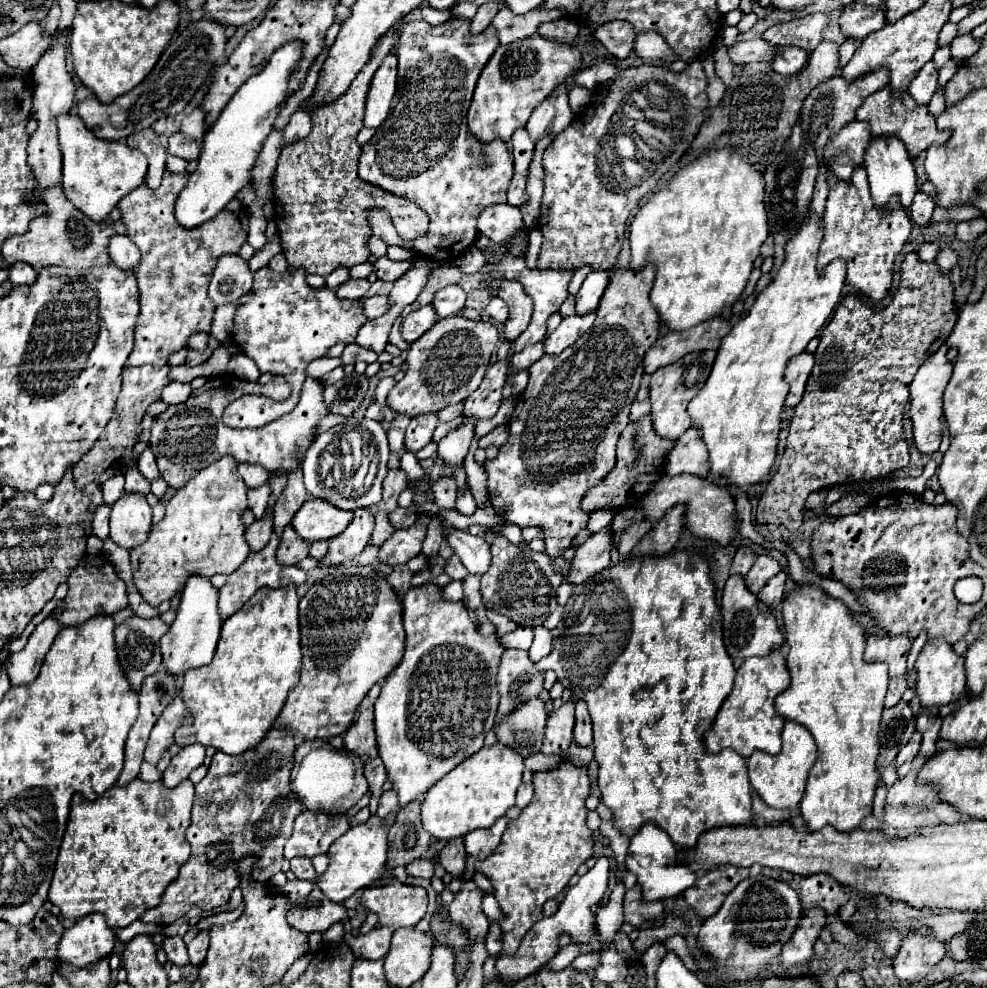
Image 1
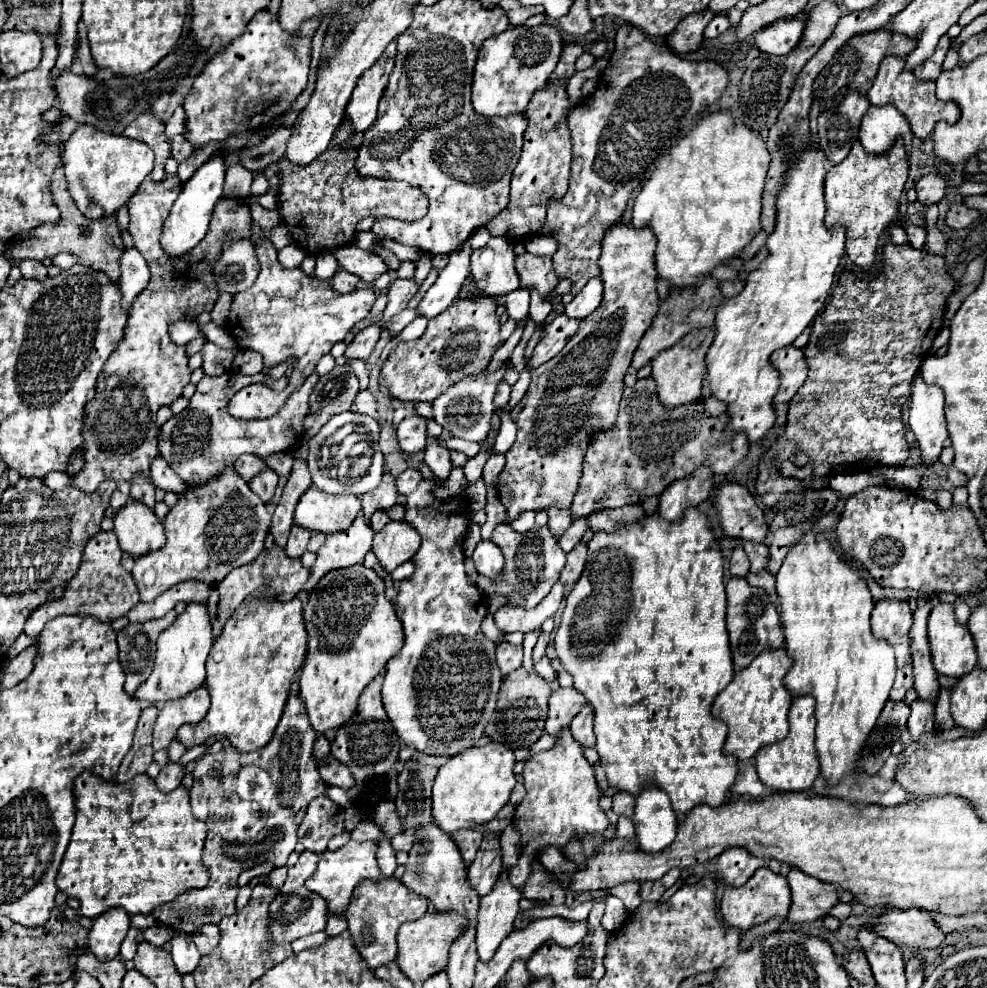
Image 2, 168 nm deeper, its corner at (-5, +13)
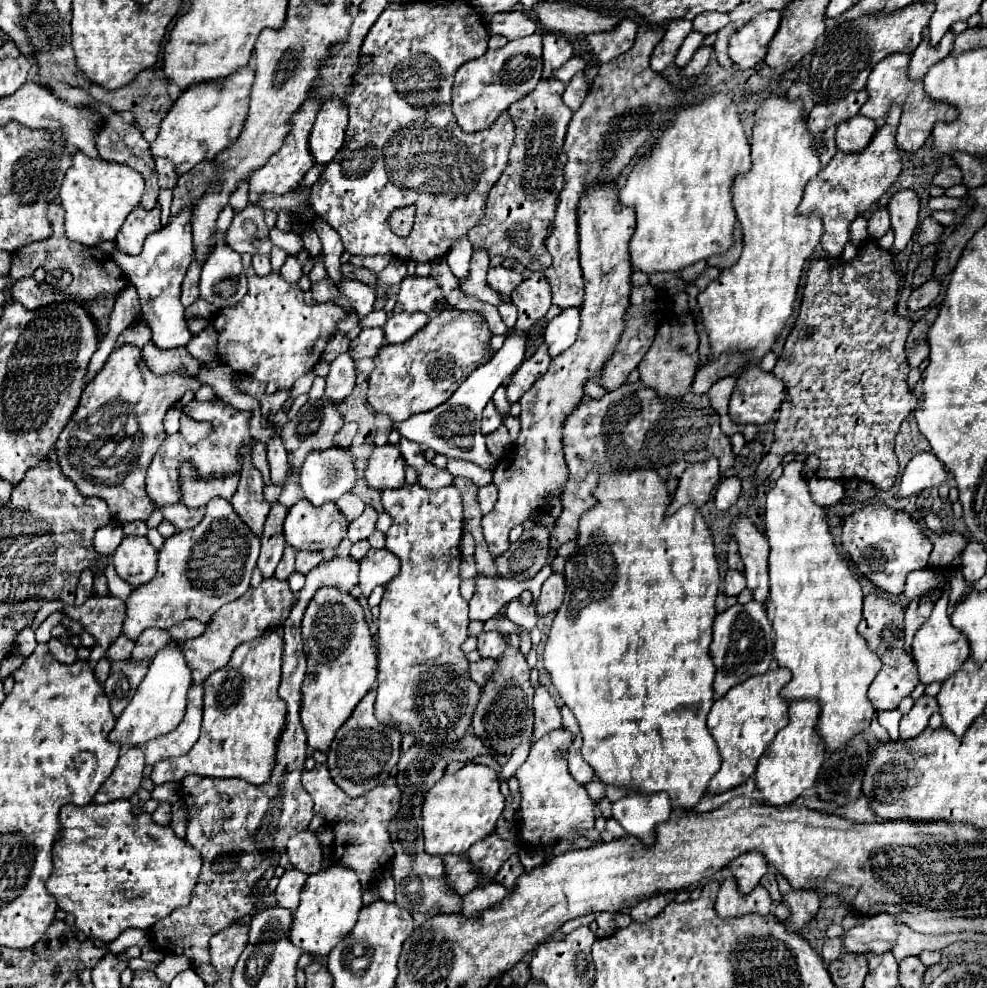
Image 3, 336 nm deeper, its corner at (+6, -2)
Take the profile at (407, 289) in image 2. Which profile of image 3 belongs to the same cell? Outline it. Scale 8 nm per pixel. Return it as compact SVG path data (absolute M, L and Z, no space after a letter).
M405 276L405 282L401 282L401 290L397 294L397 302L407 312L431 314L437 308L445 306L445 296L441 292L439 282L433 276Z

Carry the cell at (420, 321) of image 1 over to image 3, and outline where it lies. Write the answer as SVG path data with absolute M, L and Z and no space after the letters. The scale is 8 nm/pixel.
M365 328L355 340L351 340L349 354L353 356L355 362L361 358L373 358L383 344L385 344L385 334L381 328Z

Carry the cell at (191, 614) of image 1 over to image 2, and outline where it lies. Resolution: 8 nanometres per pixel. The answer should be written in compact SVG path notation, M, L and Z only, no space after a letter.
M190 601L176 617L176 621L160 633L158 643L156 643L156 661L154 661L154 671L152 675L136 689L136 697L148 705L158 705L168 699L178 699L192 689L204 685L206 679L206 657L212 649L214 643L214 633L212 633L212 619L208 613L206 603Z

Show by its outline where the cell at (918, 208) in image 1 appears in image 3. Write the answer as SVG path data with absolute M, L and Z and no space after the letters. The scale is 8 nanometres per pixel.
M899 190L889 198L887 204L889 216L891 216L891 228L895 232L895 242L891 246L891 252L901 252L907 242L913 238L913 232L919 222L919 198L913 190Z

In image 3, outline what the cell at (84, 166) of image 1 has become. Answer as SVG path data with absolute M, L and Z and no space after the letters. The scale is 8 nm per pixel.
M83 152L73 156L73 166L67 170L61 186L61 206L65 210L65 232L69 240L75 240L85 246L97 246L105 240L115 240L119 228L131 210L141 202L143 196L143 176L133 168L93 160Z

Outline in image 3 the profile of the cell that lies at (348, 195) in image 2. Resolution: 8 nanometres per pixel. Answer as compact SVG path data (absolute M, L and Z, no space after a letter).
M399 208L399 210L395 210L391 214L391 230L397 236L407 236L411 232L411 226L413 226L413 216L415 216L413 208Z

